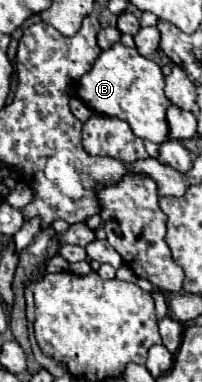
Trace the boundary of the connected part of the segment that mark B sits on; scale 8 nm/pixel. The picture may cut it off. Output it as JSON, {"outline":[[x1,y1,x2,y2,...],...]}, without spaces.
{"outline":[[115,43,111,49,103,51,89,73,85,73,79,81,79,97,97,113,119,117,129,123,131,131,141,137,149,139,157,145,167,141,167,107,171,101,165,97,165,75,161,67,139,55,137,49,129,49,123,43]]}

